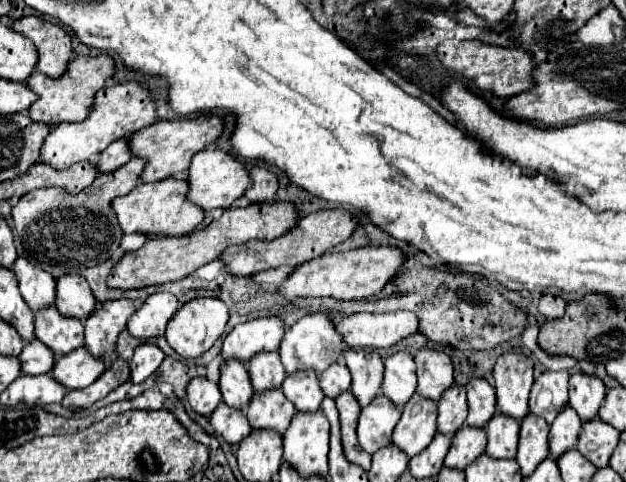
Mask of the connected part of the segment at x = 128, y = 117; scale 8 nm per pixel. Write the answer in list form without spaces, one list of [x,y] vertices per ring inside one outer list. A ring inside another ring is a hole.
[[[118,83],[118,85],[110,85],[104,87],[96,93],[96,103],[94,109],[90,111],[90,117],[80,121],[80,123],[62,123],[56,125],[52,129],[52,133],[46,137],[46,143],[42,147],[42,163],[52,165],[56,169],[68,169],[74,163],[80,161],[96,161],[102,153],[102,149],[106,149],[110,143],[118,141],[118,137],[122,137],[124,133],[136,133],[142,127],[148,127],[156,121],[156,103],[150,97],[148,89],[140,83]],[[110,97],[120,97],[120,111],[106,111]]]

